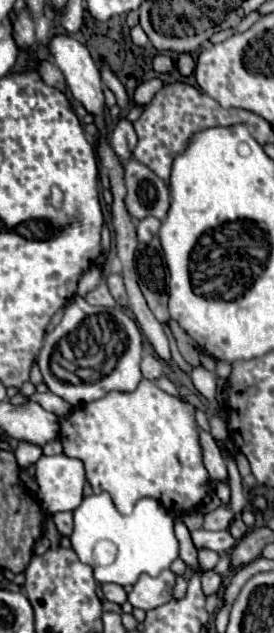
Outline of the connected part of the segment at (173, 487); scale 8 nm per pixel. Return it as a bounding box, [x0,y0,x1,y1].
[58,380,212,514]

